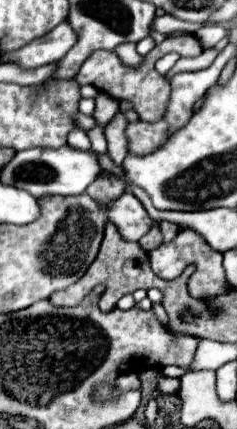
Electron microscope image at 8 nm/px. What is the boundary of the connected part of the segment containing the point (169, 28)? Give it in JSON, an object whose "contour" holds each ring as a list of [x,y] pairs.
{"contour":[[[161,16],[161,18],[155,18],[155,30],[159,30],[161,34],[167,34],[167,32],[177,32],[177,30],[181,30],[181,32],[195,32],[197,28],[201,28],[199,24],[189,24],[189,22],[181,22],[181,20],[177,20],[177,18],[173,18],[173,16]]]}

